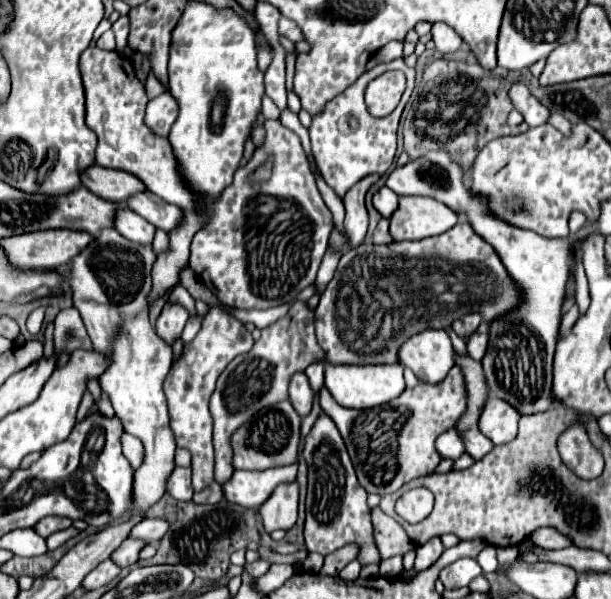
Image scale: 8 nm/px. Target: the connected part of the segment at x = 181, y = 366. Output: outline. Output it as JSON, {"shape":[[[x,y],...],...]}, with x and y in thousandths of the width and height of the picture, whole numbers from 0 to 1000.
{"shape":[[[345,514],[332,531],[326,558],[316,571],[300,584],[295,598],[283,603],[283,614],[270,631],[270,664],[277,674],[280,718],[286,725],[286,738],[293,748],[313,755],[313,785],[316,785],[316,818],[329,821],[349,805],[349,738],[345,738],[345,691],[342,691],[342,664],[352,651],[352,638],[368,618],[368,611],[401,584],[411,584],[414,564],[398,548],[398,541],[372,524],[368,518]]]}

